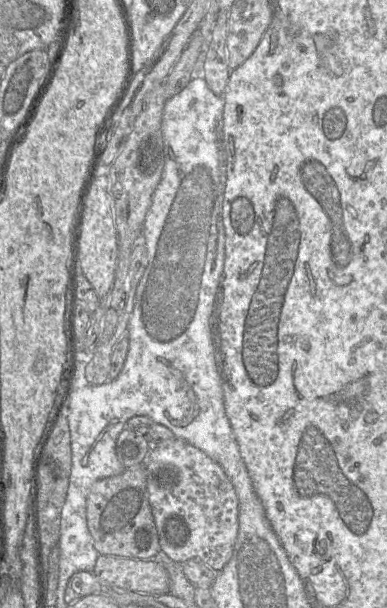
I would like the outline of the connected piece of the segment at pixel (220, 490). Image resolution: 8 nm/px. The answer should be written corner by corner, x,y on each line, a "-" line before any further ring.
180,438
151,447
142,465
147,473
148,499
161,551
173,562
200,560
220,572
233,554
239,527
238,497
223,468

